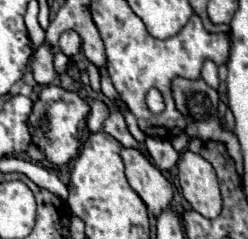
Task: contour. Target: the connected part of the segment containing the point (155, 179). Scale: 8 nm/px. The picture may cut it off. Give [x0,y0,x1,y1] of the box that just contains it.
[122,148,172,216]

